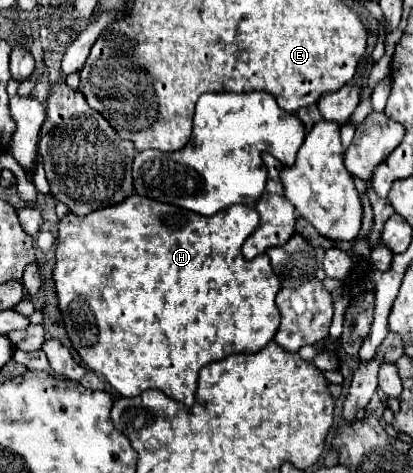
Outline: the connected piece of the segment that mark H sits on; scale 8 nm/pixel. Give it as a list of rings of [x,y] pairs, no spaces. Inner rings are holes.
[[[130,195],[122,203],[92,211],[84,217],[74,213],[66,213],[58,223],[58,245],[56,245],[56,265],[54,265],[54,285],[58,295],[58,307],[62,311],[66,333],[72,341],[72,347],[80,355],[82,363],[88,365],[94,373],[100,373],[122,397],[136,397],[148,389],[158,389],[166,393],[170,399],[192,405],[196,395],[196,379],[198,371],[214,361],[222,361],[232,353],[258,353],[264,349],[278,331],[280,313],[274,303],[274,297],[280,289],[280,281],[270,267],[270,259],[266,255],[256,257],[254,261],[246,261],[242,257],[242,243],[254,233],[258,227],[258,213],[246,205],[232,205],[228,211],[216,213],[214,217],[202,217],[198,213],[190,213],[188,209],[178,209],[176,205],[160,203],[142,195]]]

